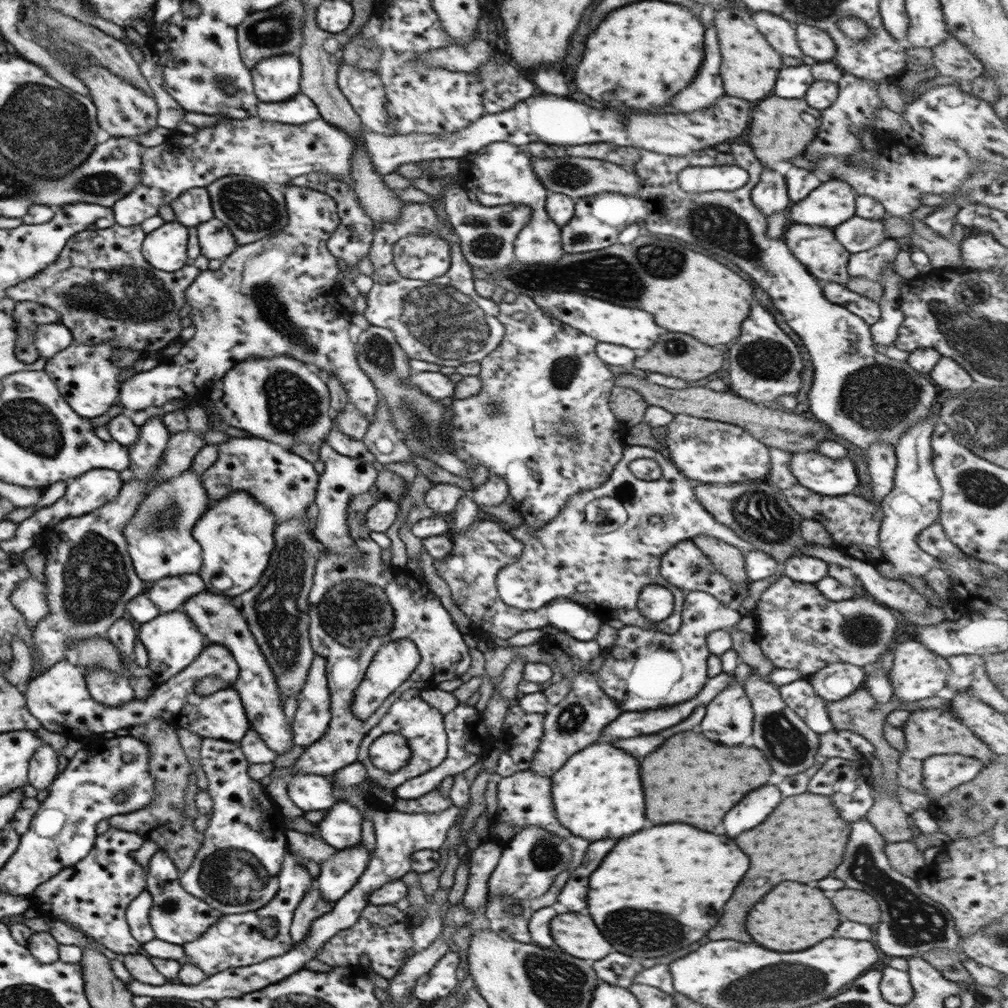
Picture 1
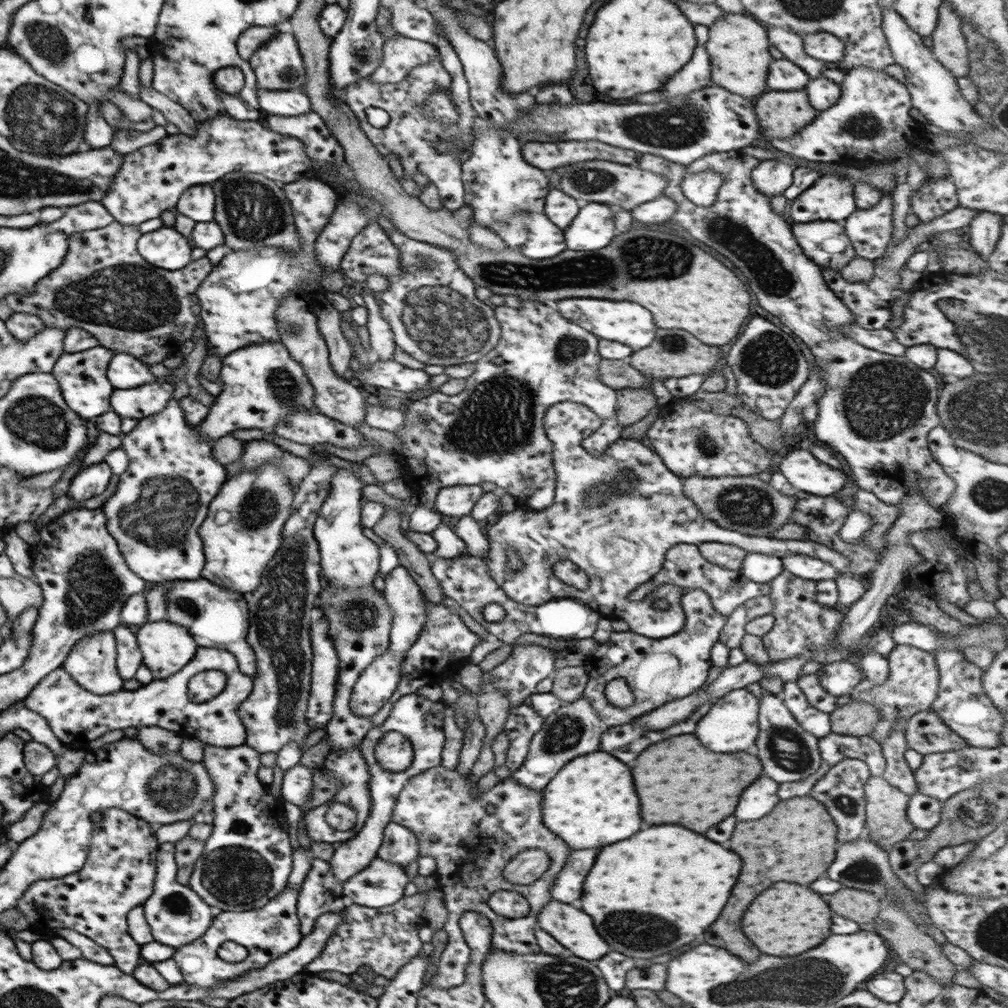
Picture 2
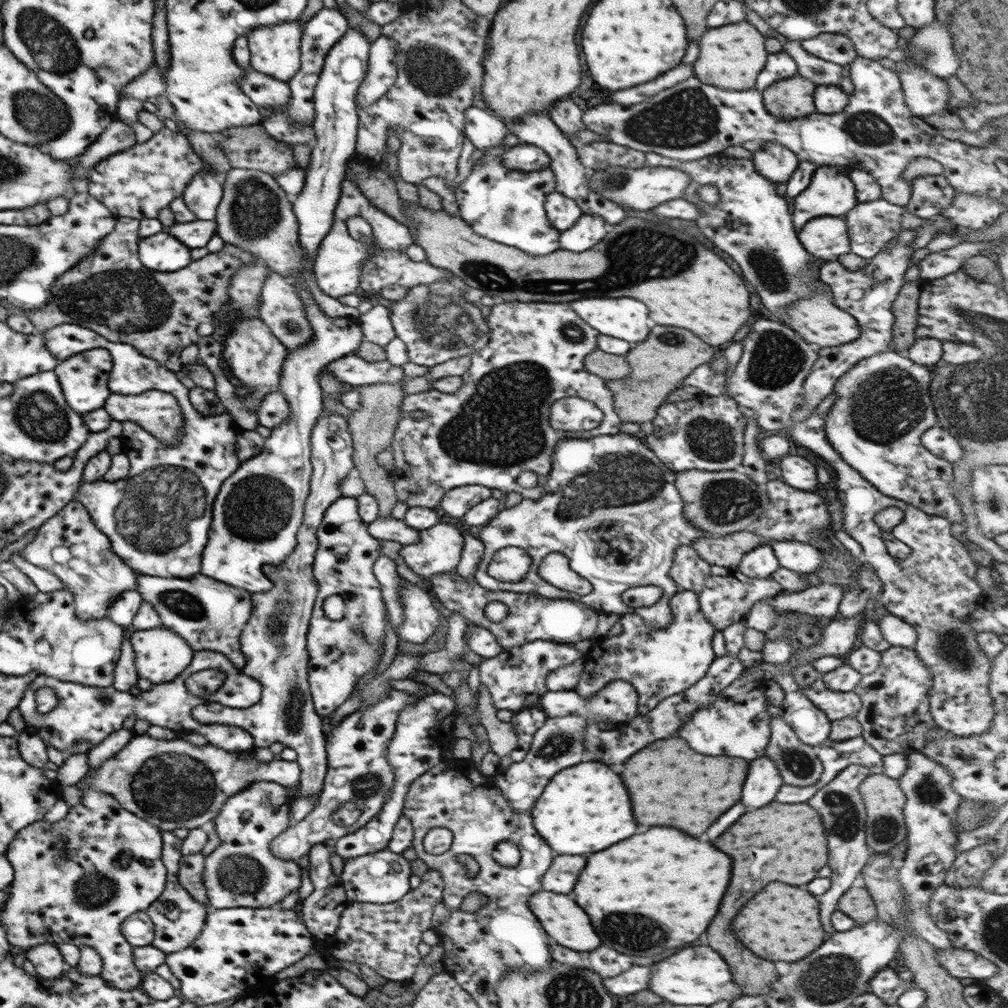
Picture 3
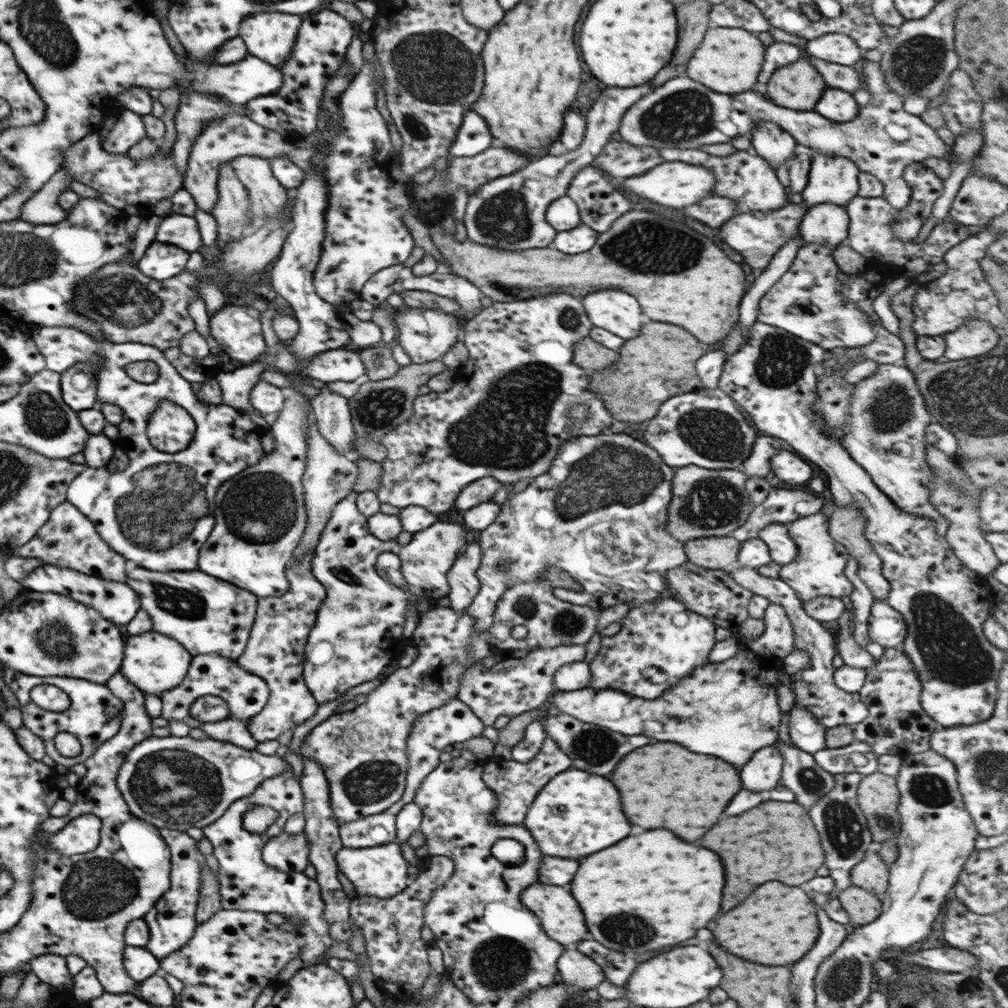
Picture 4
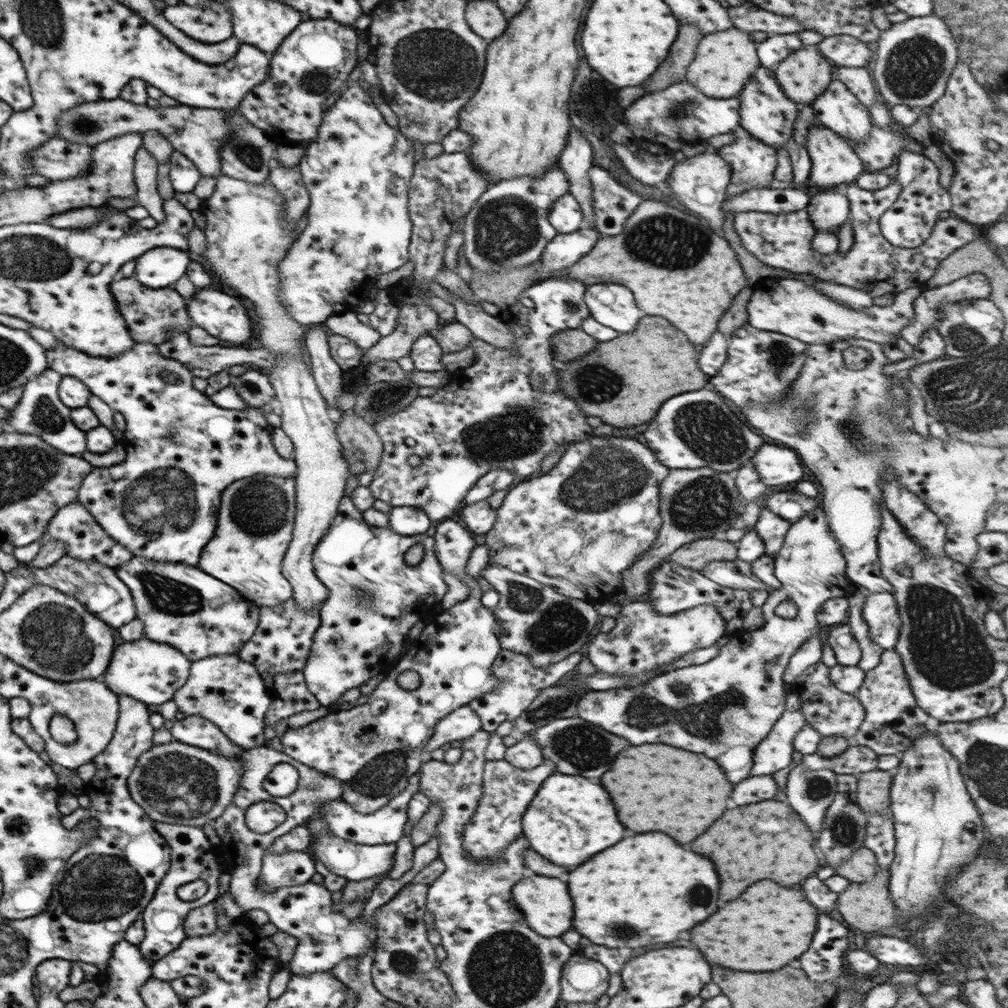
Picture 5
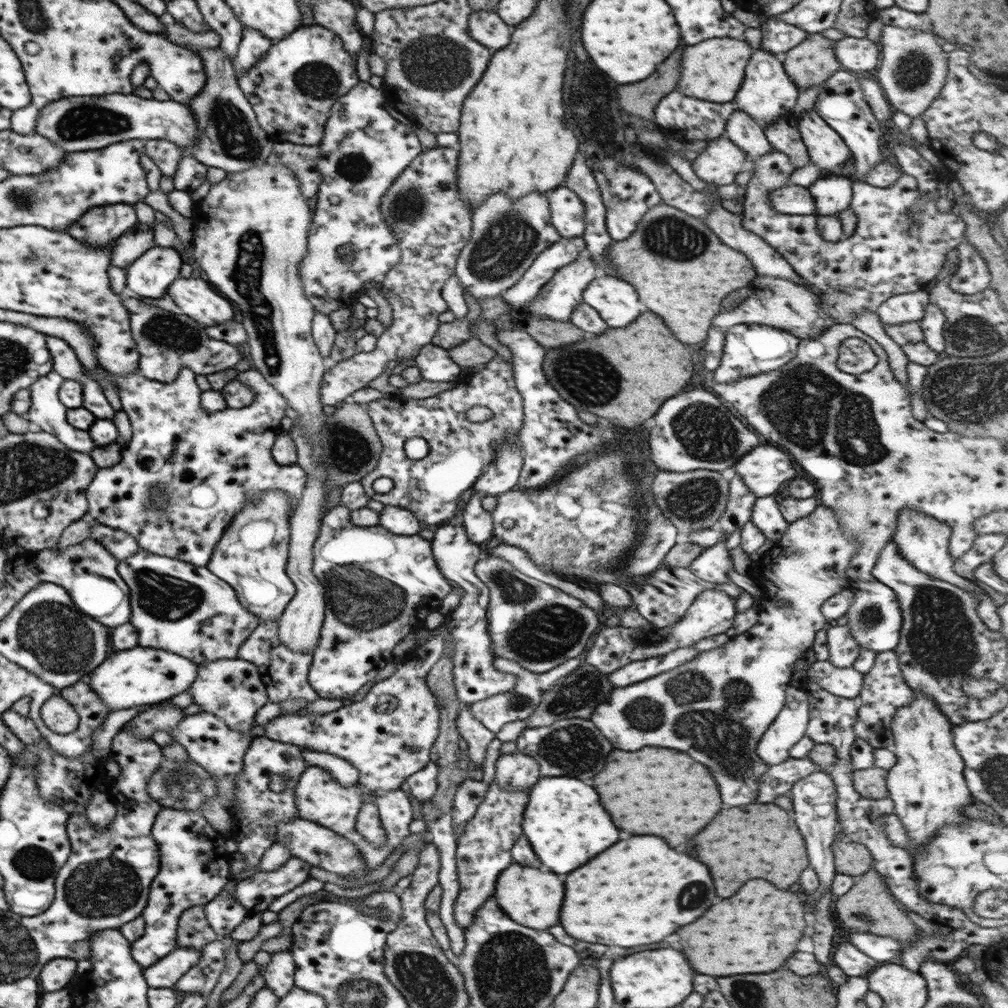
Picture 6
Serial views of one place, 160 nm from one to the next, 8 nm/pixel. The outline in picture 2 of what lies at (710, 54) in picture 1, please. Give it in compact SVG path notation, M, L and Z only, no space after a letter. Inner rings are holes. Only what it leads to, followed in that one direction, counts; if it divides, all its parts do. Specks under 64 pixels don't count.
M697 46L693 50L691 60L685 64L685 68L681 68L675 76L671 76L671 80L667 80L667 84L663 84L663 90L641 94L633 100L641 102L643 105L653 102L659 103L665 101L666 98L695 92L707 84L711 84L711 80L709 80L709 58L705 54L705 48Z

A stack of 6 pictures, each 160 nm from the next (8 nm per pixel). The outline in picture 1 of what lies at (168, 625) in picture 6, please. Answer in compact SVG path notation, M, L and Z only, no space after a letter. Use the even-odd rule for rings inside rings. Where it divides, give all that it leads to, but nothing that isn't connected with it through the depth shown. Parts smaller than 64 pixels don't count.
M204 590L201 594L187 598L179 610L188 616L208 644L220 644L231 653L238 666L238 678L234 680L233 687L238 692L248 725L253 726L253 730L269 750L277 755L285 754L293 746L292 733L286 725L284 712L280 707L275 677L255 639L251 636L251 631L248 629L246 620L243 620L244 617L240 614L239 607L231 604L231 599L207 593Z

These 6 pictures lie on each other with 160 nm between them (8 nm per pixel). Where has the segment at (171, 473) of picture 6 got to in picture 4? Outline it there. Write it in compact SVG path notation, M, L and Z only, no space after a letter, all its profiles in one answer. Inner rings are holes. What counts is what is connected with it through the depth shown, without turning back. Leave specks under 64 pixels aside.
M68 326L39 328L39 330L33 330L29 337L37 346L39 354L43 356L47 370L60 374L66 368L77 363L95 361L95 364L99 364L95 368L97 405L107 403L119 407L122 412L121 422L116 424L119 436L137 438L135 442L129 440L129 444L127 444L127 468L123 468L123 471L119 473L106 473L105 467L86 467L83 472L75 476L74 480L71 480L66 490L66 501L94 525L95 532L103 539L103 542L113 552L123 556L129 566L157 572L197 569L197 550L201 548L201 544L205 542L205 538L209 536L213 527L211 518L213 498L223 482L230 480L247 467L257 464L265 456L260 442L260 436L264 434L265 430L251 423L245 412L231 408L229 405L205 404L199 400L194 395L189 385L190 382L181 378L164 354L149 344L139 344L135 341L121 344L111 341L94 341L82 330ZM137 360L151 360L157 365L158 377L153 383L136 382L123 371L125 364L137 362ZM161 401L169 401L183 408L194 422L194 433L189 445L175 453L158 452L146 437L147 419L150 417L151 411L160 405Z

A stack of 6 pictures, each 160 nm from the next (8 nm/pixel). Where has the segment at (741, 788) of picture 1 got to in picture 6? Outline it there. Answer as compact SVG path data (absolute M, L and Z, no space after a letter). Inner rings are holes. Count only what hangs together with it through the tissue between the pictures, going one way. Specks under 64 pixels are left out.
M641 748L639 752L611 750L603 770L597 776L593 776L593 788L599 794L601 806L609 812L611 822L619 830L647 832L647 834L659 836L671 848L695 836L705 824L709 824L709 820L721 808L717 786L711 774L707 772L707 768L703 768L703 764L691 760L689 756L683 756L683 752L675 752L667 748Z

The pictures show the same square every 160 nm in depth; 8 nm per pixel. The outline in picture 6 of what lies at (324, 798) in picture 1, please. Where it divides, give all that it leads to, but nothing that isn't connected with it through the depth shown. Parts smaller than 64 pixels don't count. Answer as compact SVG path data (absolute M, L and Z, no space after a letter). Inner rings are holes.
M163 757L160 765L152 772L146 782L146 793L156 800L162 808L186 809L191 812L200 811L201 805L212 796L216 796L216 782L203 767L191 759L174 761Z

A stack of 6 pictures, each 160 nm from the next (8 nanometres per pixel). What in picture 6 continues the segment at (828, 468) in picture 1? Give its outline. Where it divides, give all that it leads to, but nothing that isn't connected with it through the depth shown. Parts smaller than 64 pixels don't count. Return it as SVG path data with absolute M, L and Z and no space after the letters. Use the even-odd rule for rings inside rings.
M755 446L731 469L756 498L775 495L783 482L796 477L789 456L773 446Z

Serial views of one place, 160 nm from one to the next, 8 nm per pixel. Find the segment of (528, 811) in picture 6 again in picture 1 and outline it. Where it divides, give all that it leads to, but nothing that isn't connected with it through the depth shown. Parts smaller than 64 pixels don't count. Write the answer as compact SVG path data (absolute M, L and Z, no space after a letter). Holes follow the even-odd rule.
M597 742L582 748L571 755L557 772L549 776L555 818L572 835L581 836L589 842L601 838L623 838L627 834L637 832L645 822L643 816L645 800L643 800L643 790L637 772L639 766L635 764L635 758L619 748L613 748L610 743Z

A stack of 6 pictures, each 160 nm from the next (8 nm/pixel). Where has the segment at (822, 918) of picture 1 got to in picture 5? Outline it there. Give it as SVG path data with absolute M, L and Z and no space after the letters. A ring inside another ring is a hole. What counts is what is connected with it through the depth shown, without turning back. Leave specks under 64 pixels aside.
M771 880L751 884L741 896L715 910L705 922L691 928L689 942L701 950L707 962L741 972L779 970L799 958L815 932L815 908L797 890L781 888Z

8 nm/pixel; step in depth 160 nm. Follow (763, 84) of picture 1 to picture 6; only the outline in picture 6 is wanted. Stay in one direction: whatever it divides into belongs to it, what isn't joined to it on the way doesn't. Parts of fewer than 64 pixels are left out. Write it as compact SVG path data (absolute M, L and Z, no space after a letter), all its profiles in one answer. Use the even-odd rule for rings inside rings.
M733 38L703 40L699 44L687 46L681 56L681 78L677 82L677 90L685 96L717 104L732 102L743 80L743 68L749 56L751 48L743 40L733 40Z

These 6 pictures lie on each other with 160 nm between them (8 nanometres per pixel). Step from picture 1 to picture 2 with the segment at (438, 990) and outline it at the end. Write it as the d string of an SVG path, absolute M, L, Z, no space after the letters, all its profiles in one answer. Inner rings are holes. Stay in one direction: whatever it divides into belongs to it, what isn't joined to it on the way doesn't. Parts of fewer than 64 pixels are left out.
M441 765L435 766L420 772L417 776L406 780L401 787L399 794L396 796L394 807L391 809L391 821L411 830L416 834L418 840L418 856L432 856L436 862L436 872L432 878L435 887L442 892L447 916L443 930L447 933L447 942L445 948L439 955L437 962L437 972L433 974L428 981L428 986L433 989L445 989L460 986L463 984L465 972L467 972L467 964L471 962L471 950L465 941L461 930L458 926L459 917L467 911L479 911L491 926L491 939L489 940L489 952L511 952L517 956L531 956L541 953L535 941L536 916L552 899L550 888L554 876L559 872L559 868L563 868L567 854L571 852L571 848L567 848L567 844L563 844L559 840L559 836L554 835L544 824L541 818L542 792L528 789L522 784L516 783L510 775L504 780L496 783L492 788L483 793L475 793L478 799L473 799L470 795L471 787L476 785L469 781L469 775L461 776L454 769L447 770ZM489 804L495 807L492 813L487 814L484 806ZM530 848L540 848L550 856L550 865L548 869L535 882L525 886L513 886L507 882L502 876L502 868L507 864L513 855L518 852L525 851ZM513 886L513 892L521 894L529 905L529 912L524 917L506 918L501 917L489 907L487 907L487 899L496 890L509 890Z

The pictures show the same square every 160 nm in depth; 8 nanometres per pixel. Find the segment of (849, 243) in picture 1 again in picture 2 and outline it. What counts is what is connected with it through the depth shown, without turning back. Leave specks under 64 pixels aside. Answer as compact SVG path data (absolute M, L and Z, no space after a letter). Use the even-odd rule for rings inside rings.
M883 196L871 208L855 209L841 221L856 257L876 260L892 237L892 199Z

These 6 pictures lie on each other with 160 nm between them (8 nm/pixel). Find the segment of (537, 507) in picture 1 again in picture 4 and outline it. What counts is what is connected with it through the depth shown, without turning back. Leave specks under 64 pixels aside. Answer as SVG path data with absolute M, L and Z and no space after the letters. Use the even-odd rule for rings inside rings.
M547 294L534 296L527 300L517 302L502 303L492 301L491 306L477 312L470 320L463 323L464 335L461 342L468 350L468 359L461 370L469 371L467 377L456 379L456 383L445 392L429 391L427 394L417 395L412 402L413 413L407 421L398 424L393 431L389 431L380 438L380 444L385 448L385 459L380 463L381 477L379 477L379 487L377 487L376 498L380 503L395 506L400 510L407 506L419 506L425 508L427 512L435 516L445 513L455 506L454 500L459 496L461 488L467 487L479 478L491 477L501 483L503 487L511 487L519 480L525 478L535 479L537 476L548 472L548 468L555 458L560 446L573 437L595 436L601 434L603 428L610 426L613 419L607 410L603 408L601 400L595 398L595 394L588 389L589 371L575 366L571 362L574 344L580 338L588 336L591 321L587 318L584 308L581 306L580 298L577 296L567 296L567 294ZM585 405L590 414L583 421L572 421L570 416L566 416L569 407Z

